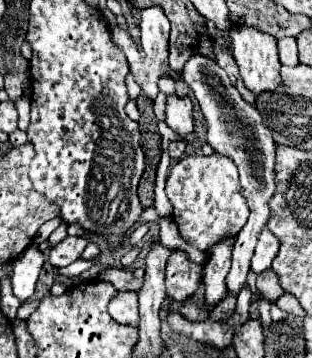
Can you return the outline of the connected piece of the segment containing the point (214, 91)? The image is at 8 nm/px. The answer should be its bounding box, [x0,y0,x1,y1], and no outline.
[181,53,277,295]

